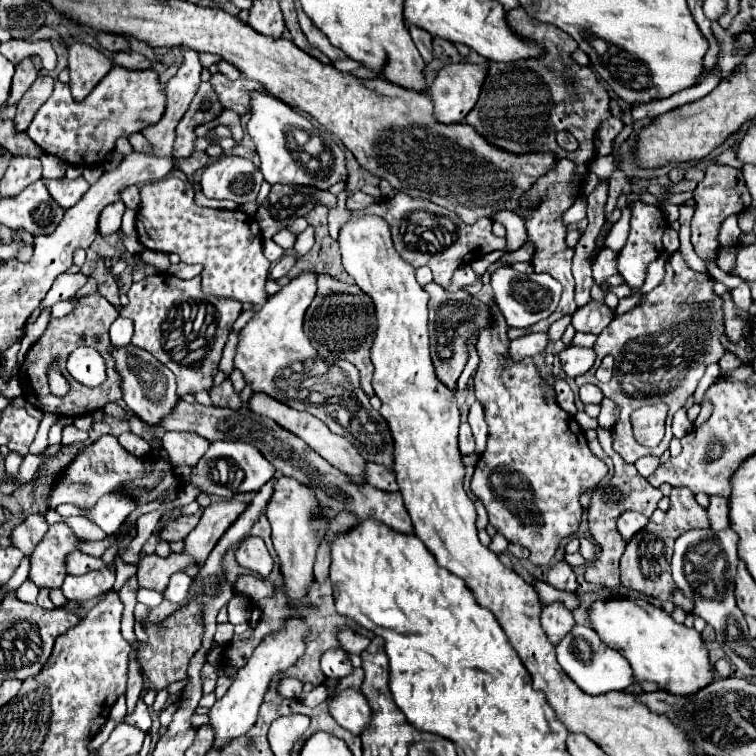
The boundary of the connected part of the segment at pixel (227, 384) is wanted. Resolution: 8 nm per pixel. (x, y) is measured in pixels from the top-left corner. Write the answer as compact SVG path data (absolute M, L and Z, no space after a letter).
M227 378L227 380L223 380L223 384L221 384L221 386L213 388L213 390L209 392L209 396L211 396L213 406L231 408L231 410L239 410L239 408L243 406L243 404L241 404L239 394L235 394L235 392L233 392L233 386L231 386L231 380L229 380L229 378Z

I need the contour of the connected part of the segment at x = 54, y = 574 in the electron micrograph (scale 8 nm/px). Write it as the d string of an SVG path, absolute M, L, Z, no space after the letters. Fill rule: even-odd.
M53 524L45 538L35 546L31 554L31 570L29 580L41 588L61 588L65 580L65 566L63 558L71 554L71 550L79 548L79 540L73 536L67 524Z

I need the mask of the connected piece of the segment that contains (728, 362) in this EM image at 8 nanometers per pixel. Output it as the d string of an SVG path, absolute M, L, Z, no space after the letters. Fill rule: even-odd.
M725 354L719 362L719 368L721 368L721 376L725 376L725 374L729 374L729 372L733 372L735 368L739 368L743 362L737 358L737 356L731 356L731 354Z

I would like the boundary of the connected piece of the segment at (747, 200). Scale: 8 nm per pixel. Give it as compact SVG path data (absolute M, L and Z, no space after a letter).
M711 164L707 168L707 174L705 178L697 184L695 192L693 192L693 200L695 200L695 216L693 216L693 222L691 222L691 242L693 242L693 248L697 252L697 256L703 260L703 262L717 262L717 252L719 252L719 228L721 228L721 222L735 214L735 212L743 212L745 208L749 208L751 204L751 196L745 188L745 182L743 182L743 174L735 168L729 168L729 166L715 166Z

